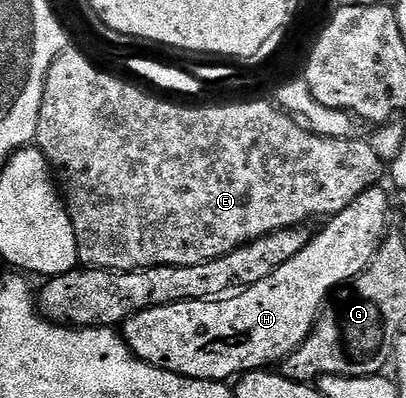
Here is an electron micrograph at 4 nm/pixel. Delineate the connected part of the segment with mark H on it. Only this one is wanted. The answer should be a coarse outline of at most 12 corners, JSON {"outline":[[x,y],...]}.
{"outline":[[377,185],[270,277],[134,313],[129,349],[228,381],[283,363],[388,234]]}

